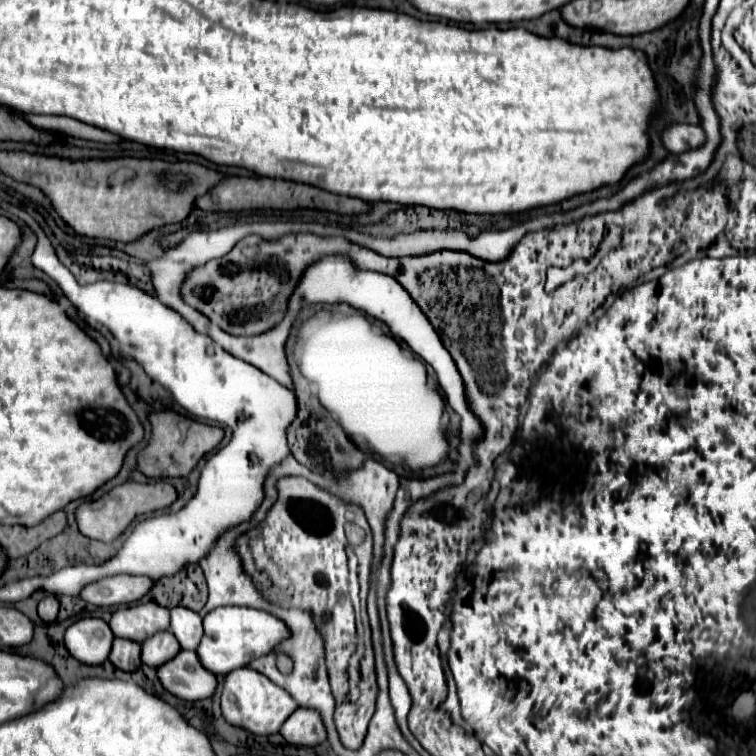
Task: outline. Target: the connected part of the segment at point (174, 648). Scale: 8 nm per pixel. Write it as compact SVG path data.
M163 630L157 632L153 636L149 636L143 644L141 644L141 660L143 664L155 668L161 662L165 664L167 660L171 660L171 656L175 656L175 652L179 652L179 642L175 640L175 636L171 636L171 632Z

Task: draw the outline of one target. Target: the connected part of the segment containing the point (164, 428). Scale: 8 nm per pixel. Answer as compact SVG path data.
M171 410L151 412L147 418L151 422L151 440L137 454L137 466L145 476L187 476L197 464L197 460L209 450L213 450L223 438L221 428L201 424Z

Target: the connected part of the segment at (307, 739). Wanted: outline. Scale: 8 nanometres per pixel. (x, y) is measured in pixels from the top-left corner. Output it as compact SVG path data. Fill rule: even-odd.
M297 708L281 726L281 736L289 744L299 746L315 746L325 740L325 728L319 712L309 708Z

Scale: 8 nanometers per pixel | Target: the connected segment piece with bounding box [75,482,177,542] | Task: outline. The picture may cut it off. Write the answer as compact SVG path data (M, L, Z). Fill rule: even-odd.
M125 482L125 484L111 488L109 492L105 492L97 500L87 500L87 502L79 504L79 508L75 510L75 520L77 520L79 532L83 532L87 538L95 538L101 542L113 542L137 514L145 514L151 510L165 508L175 498L177 498L177 492L167 482L151 482L151 484Z

